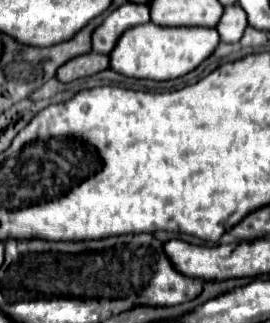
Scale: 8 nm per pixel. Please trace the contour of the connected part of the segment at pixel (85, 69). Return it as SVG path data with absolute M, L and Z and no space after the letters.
M88 52L82 54L74 60L68 60L60 70L58 70L58 80L60 82L72 82L84 76L92 76L98 74L102 70L106 70L110 64L106 54L96 54L96 52Z

